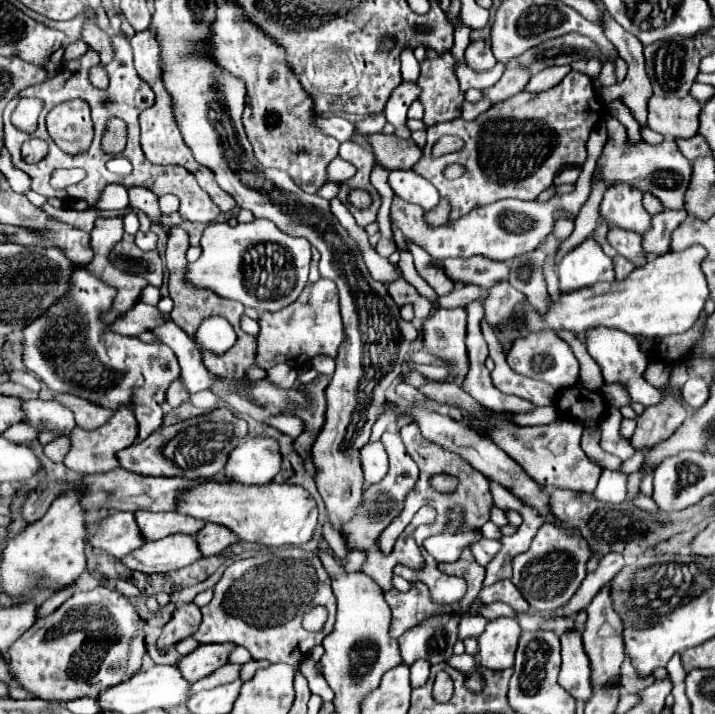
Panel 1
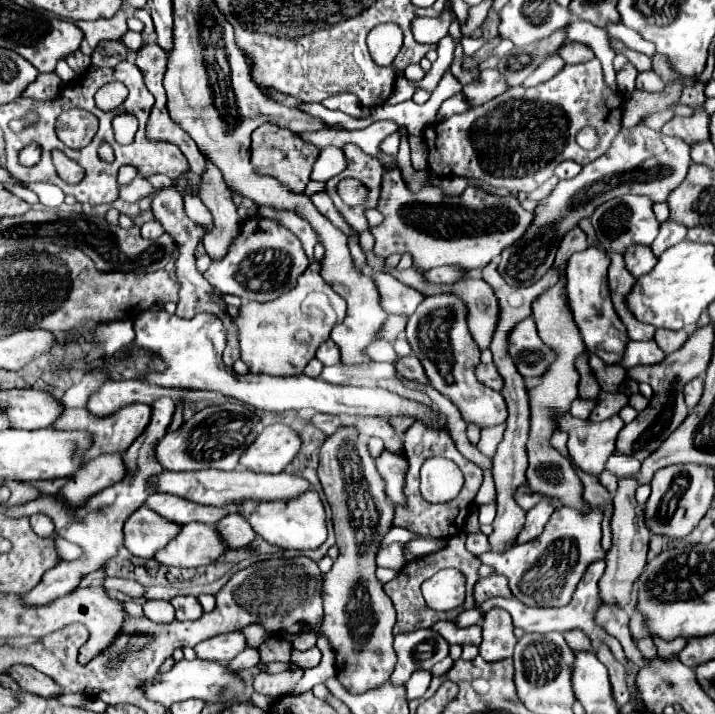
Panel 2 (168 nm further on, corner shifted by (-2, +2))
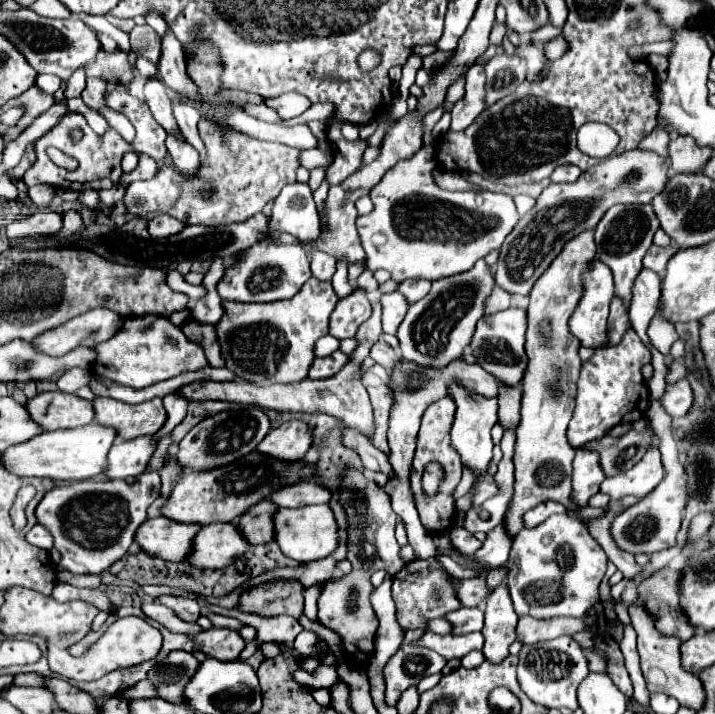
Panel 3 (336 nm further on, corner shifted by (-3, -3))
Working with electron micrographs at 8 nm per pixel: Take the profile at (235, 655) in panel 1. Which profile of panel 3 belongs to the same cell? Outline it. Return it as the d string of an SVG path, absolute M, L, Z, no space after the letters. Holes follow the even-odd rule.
M321 664L312 674L298 669L294 672L293 677L300 684L307 684L314 688L328 688L338 681L337 665Z

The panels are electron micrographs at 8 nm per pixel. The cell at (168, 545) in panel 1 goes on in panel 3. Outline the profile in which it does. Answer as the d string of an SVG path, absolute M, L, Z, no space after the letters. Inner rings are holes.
M211 523L201 527L199 535L193 539L193 551L185 561L201 569L223 569L247 549L249 543L233 523Z

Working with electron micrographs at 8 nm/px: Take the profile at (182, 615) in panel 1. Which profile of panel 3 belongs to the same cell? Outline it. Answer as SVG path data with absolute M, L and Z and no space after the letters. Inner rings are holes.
M161 597L163 605L171 607L183 621L197 621L199 619L199 603L191 597Z

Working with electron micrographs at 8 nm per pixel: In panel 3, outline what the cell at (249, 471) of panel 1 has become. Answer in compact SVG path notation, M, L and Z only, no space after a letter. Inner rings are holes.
M291 419L271 429L269 435L265 435L265 439L257 445L257 451L261 451L263 455L273 455L275 459L297 461L303 459L309 447L311 447L311 429L307 427L307 423Z

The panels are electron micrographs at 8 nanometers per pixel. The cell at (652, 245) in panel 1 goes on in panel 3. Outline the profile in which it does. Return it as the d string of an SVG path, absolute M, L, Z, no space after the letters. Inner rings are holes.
M675 243L667 245L667 247L659 247L659 245L651 245L645 259L643 259L643 267L649 267L653 271L657 271L659 275L665 273L665 267L667 267L667 261L679 251L679 247Z

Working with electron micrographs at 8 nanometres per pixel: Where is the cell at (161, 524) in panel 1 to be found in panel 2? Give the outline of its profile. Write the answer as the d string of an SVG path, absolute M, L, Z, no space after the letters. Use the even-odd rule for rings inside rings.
M152 494L152 498L148 498L146 502L152 510L156 510L160 516L172 520L172 522L180 522L180 524L188 524L188 522L208 522L208 524L218 524L220 518L224 518L228 514L226 508L212 508L212 506L200 506L196 502L190 502L186 498L174 496L174 494Z

